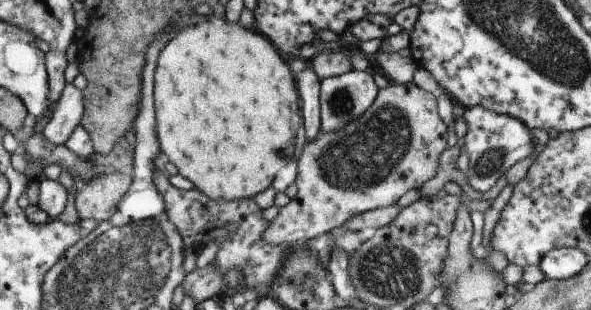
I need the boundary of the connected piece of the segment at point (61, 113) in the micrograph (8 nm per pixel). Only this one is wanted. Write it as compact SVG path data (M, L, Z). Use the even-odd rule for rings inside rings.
M67 84L53 112L53 118L47 123L41 135L50 144L64 146L68 143L71 133L75 131L75 127L82 124L84 112L83 90Z

